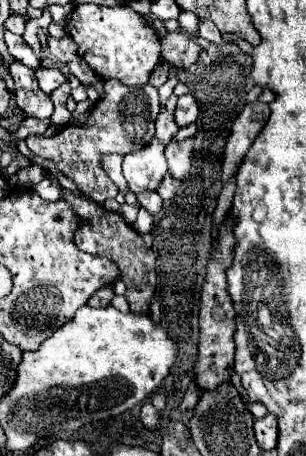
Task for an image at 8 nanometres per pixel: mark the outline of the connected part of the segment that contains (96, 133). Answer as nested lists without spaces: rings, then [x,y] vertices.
[[[108,79],[104,81],[104,97],[98,99],[94,109],[90,111],[86,125],[62,125],[62,129],[50,137],[30,135],[26,139],[26,145],[34,155],[52,161],[60,173],[74,181],[78,191],[102,205],[106,199],[114,199],[118,195],[118,187],[100,167],[100,159],[110,153],[124,157],[146,147],[154,139],[154,123],[158,111],[160,101],[156,87],[148,83],[142,87],[130,87],[118,79]]]

